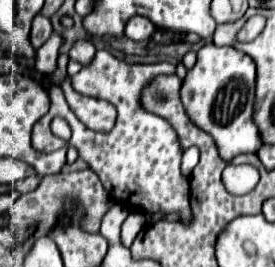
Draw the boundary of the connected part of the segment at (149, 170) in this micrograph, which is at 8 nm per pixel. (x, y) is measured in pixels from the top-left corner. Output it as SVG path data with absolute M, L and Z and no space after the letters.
M98 50L92 64L84 66L76 76L70 78L70 82L78 94L110 100L110 104L116 106L118 124L114 126L114 130L108 134L88 130L76 118L76 114L70 110L62 90L56 86L50 86L52 106L50 106L48 114L42 116L34 124L34 130L40 130L40 124L50 124L50 120L54 116L66 118L72 128L70 144L74 148L78 148L80 158L86 160L86 164L98 174L104 188L110 192L112 200L124 204L128 210L140 210L144 214L156 212L156 210L164 210L170 214L182 212L180 220L186 222L186 220L190 220L190 190L180 172L184 150L180 146L178 134L168 120L144 110L144 106L140 102L142 88L148 86L148 78L160 76L160 74L166 74L166 76L176 74L176 66L168 64L168 62L152 64L152 66L142 66L142 64L130 66L126 62L116 60L110 52Z

